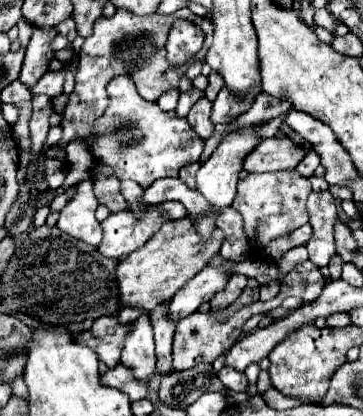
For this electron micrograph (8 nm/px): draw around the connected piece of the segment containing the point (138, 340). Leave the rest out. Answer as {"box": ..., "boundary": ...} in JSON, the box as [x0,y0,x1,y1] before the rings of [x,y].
{"box":[122,314,156,382],"boundary":[[[142,314],[134,324],[132,332],[126,336],[122,350],[122,364],[132,368],[134,376],[140,382],[146,382],[156,374],[156,354],[152,340],[152,326],[148,316]]]}

